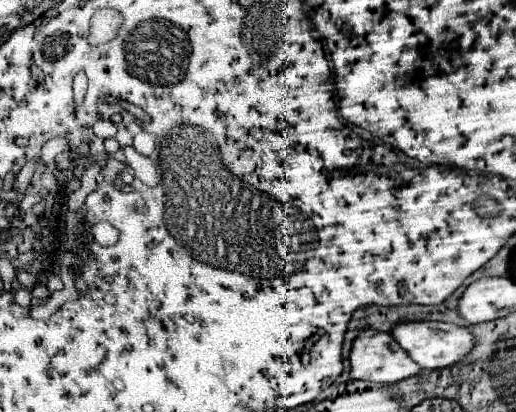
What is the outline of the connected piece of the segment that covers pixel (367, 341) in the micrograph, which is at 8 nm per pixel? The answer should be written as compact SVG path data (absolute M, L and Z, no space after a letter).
M361 330L351 348L351 378L353 380L371 380L377 384L393 384L411 376L419 376L425 370L411 360L411 356L395 342L395 338L387 332L377 330Z

